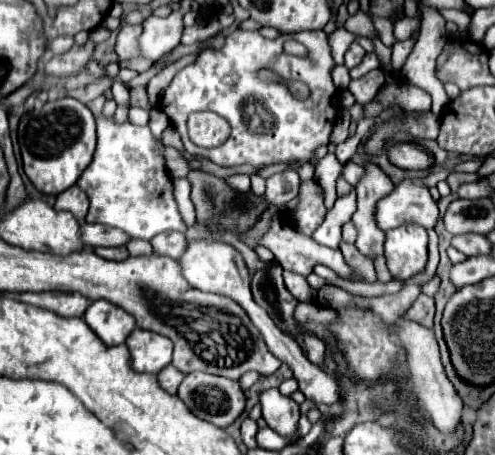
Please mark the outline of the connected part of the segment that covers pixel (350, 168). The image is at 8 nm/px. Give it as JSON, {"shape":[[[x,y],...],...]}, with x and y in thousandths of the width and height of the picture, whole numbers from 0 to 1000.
{"shape":[[[703,352],[703,356],[691,365],[687,387],[691,387],[703,404],[719,409],[719,404],[723,404],[723,391],[731,387],[731,365],[727,365],[727,360],[719,360],[719,356],[711,356],[711,352]]]}

